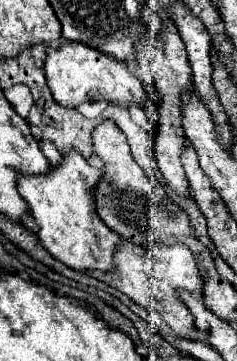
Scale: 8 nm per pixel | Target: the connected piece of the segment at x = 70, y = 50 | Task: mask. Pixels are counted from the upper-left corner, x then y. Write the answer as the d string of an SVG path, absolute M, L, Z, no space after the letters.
M62 40L60 48L46 48L44 74L54 100L68 108L76 108L80 102L86 100L108 100L122 106L130 106L130 104L156 106L156 100L148 100L142 82L132 74L128 64L104 52L96 52L96 48L88 48L80 42Z

